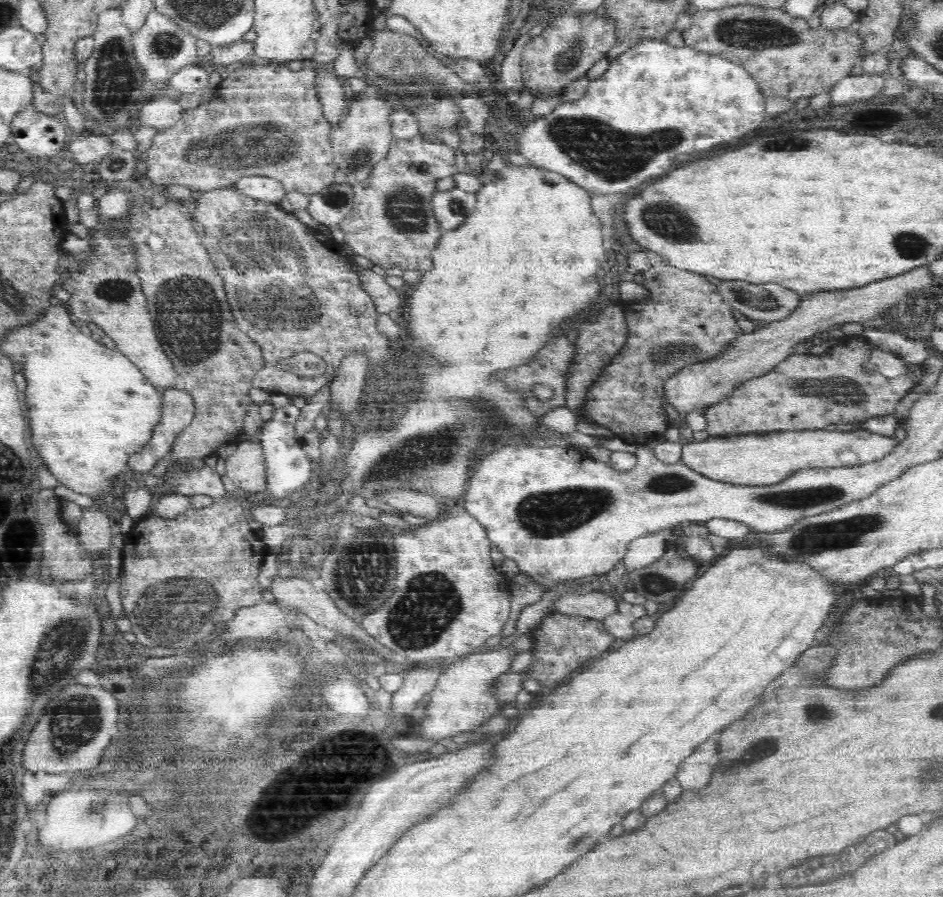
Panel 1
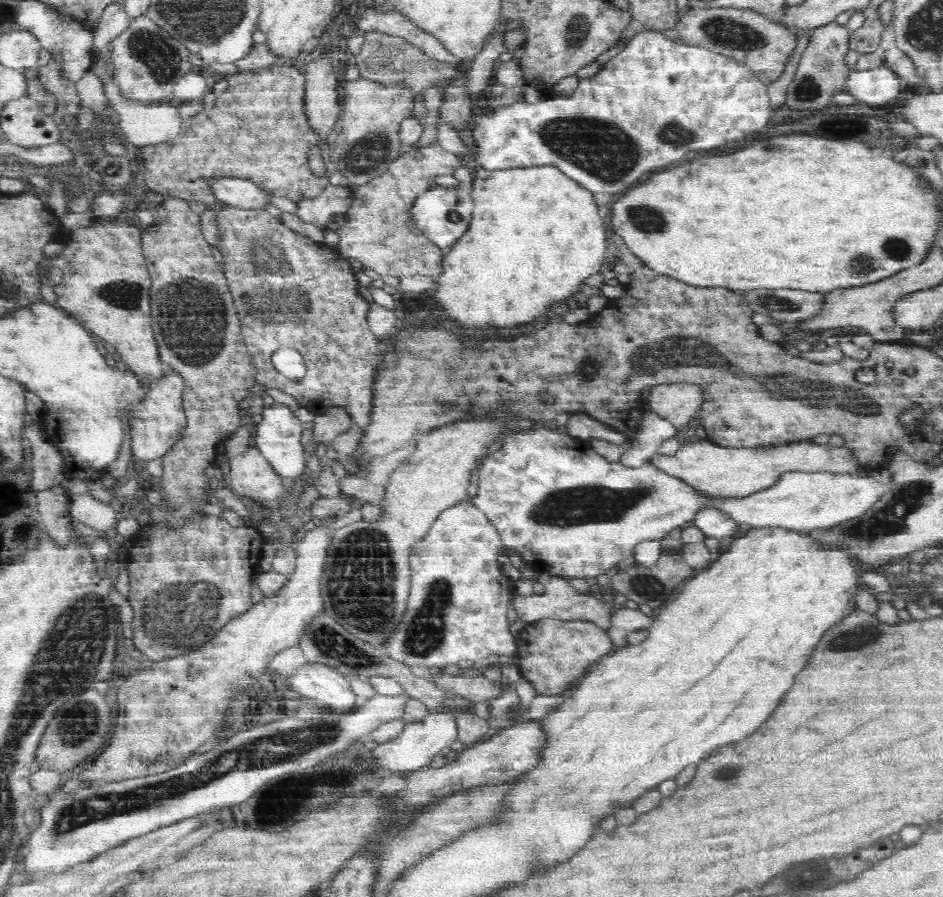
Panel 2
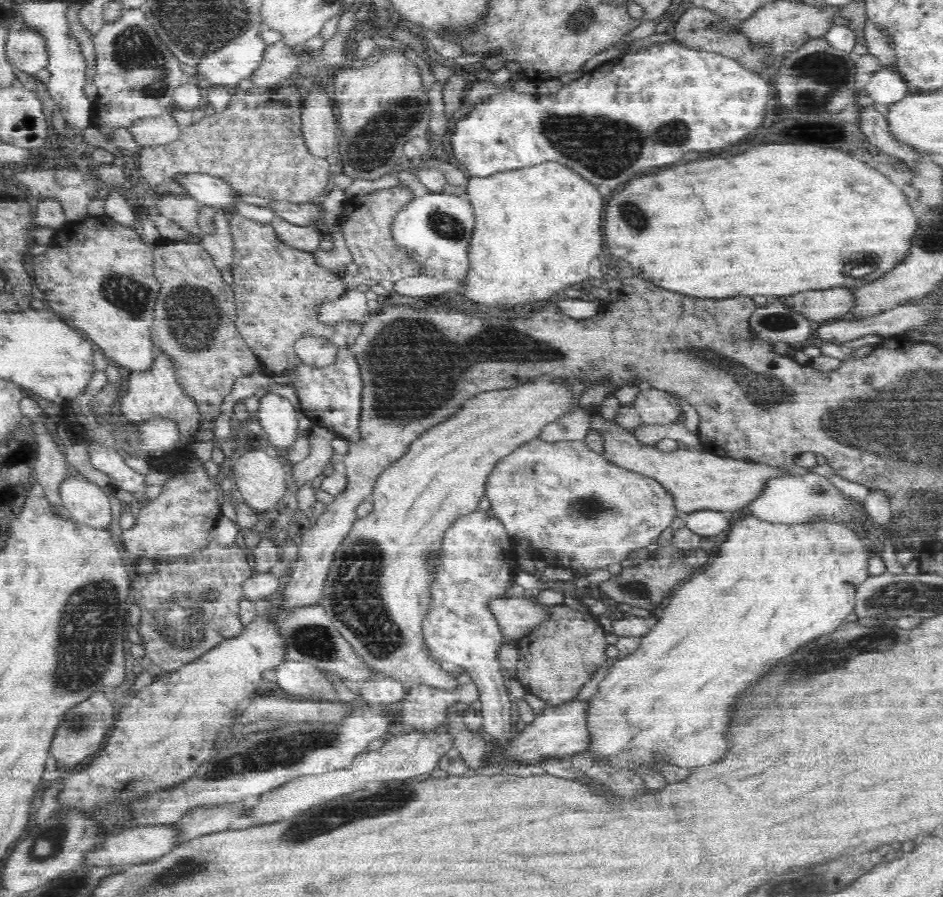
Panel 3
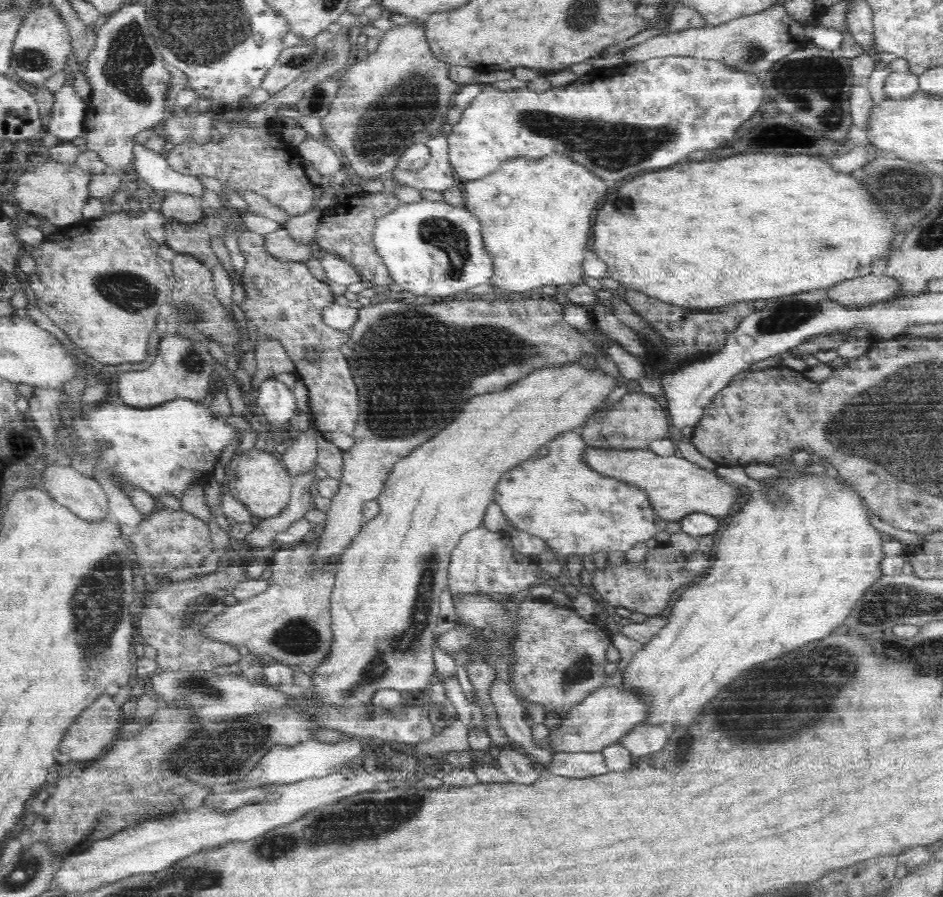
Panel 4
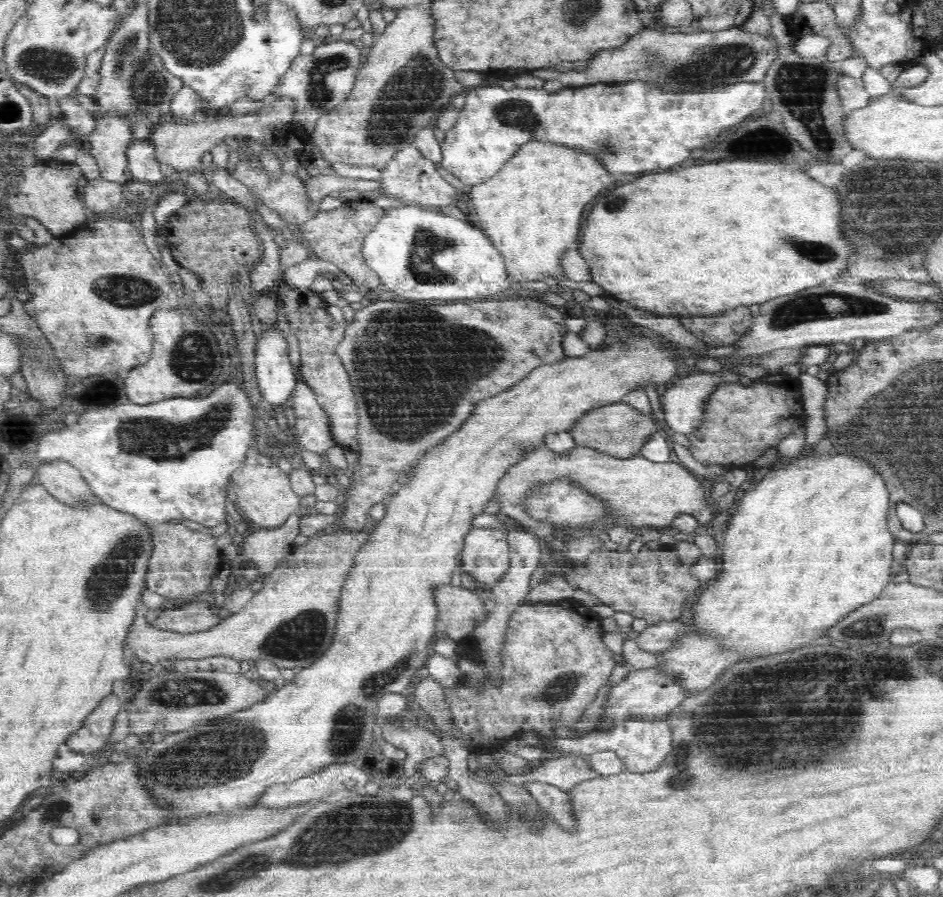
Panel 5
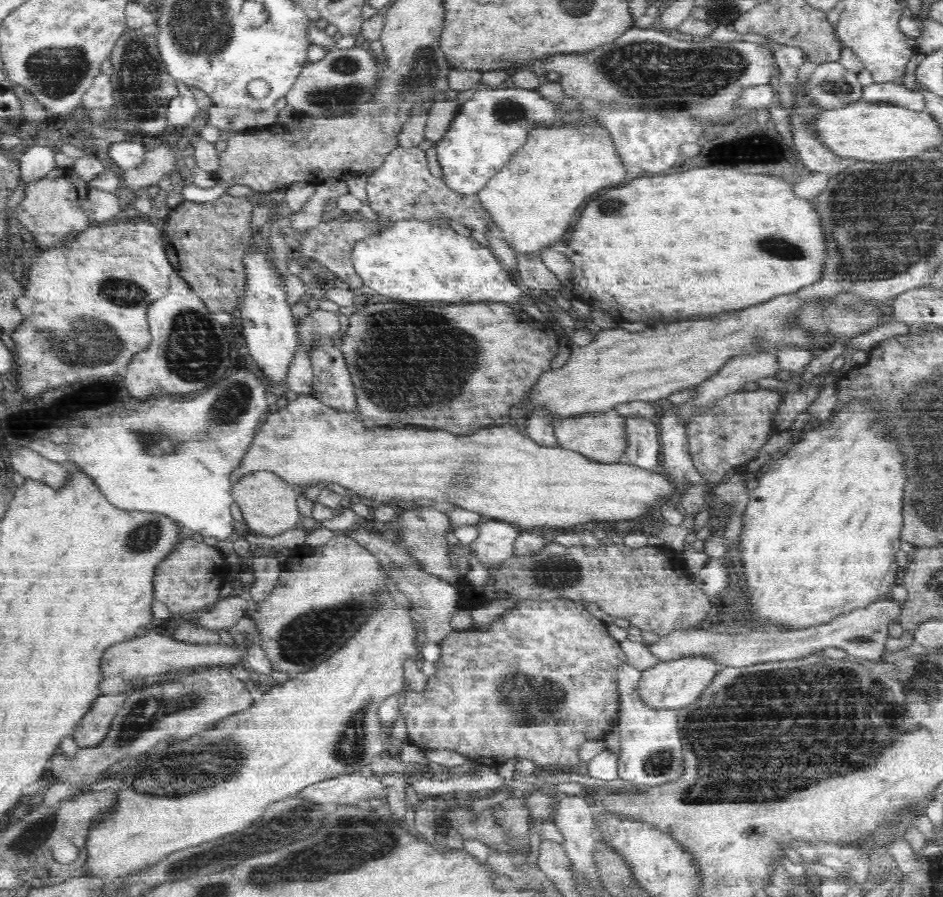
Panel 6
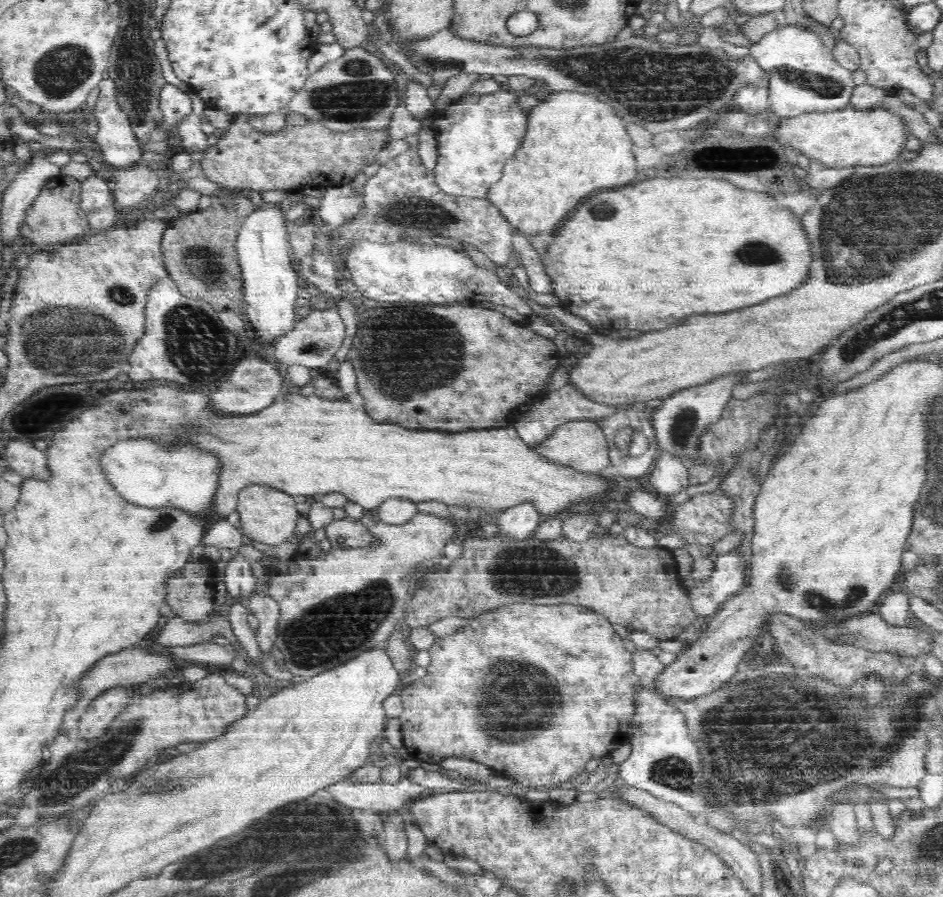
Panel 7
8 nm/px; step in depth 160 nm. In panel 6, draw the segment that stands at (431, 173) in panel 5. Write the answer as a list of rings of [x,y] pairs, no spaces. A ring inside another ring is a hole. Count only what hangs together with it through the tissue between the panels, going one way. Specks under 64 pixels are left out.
[[[398,146],[386,157],[367,180],[369,205],[377,217],[385,221],[402,220],[413,216],[418,220],[444,218],[457,220],[471,229],[484,233],[486,223],[494,228],[483,208],[472,197],[461,196],[450,188],[443,179],[434,177],[428,169],[428,160],[424,150],[418,147]],[[483,218],[487,221],[483,222]]]

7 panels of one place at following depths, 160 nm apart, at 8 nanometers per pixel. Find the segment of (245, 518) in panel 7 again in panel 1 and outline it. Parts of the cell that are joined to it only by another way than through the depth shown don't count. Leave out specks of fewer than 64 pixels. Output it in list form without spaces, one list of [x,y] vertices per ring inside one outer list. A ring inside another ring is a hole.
[[[259,440],[239,441],[236,450],[225,459],[227,477],[246,493],[262,492],[266,487],[266,465]]]

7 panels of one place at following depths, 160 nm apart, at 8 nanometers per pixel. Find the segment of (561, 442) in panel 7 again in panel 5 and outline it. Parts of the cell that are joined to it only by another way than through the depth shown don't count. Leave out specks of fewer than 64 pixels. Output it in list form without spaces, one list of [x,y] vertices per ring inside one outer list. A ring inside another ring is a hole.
[[[621,399],[618,402],[594,408],[570,432],[578,447],[595,448],[610,456],[626,458],[639,454],[653,434],[664,432],[664,428],[652,414],[642,413],[632,404]]]

